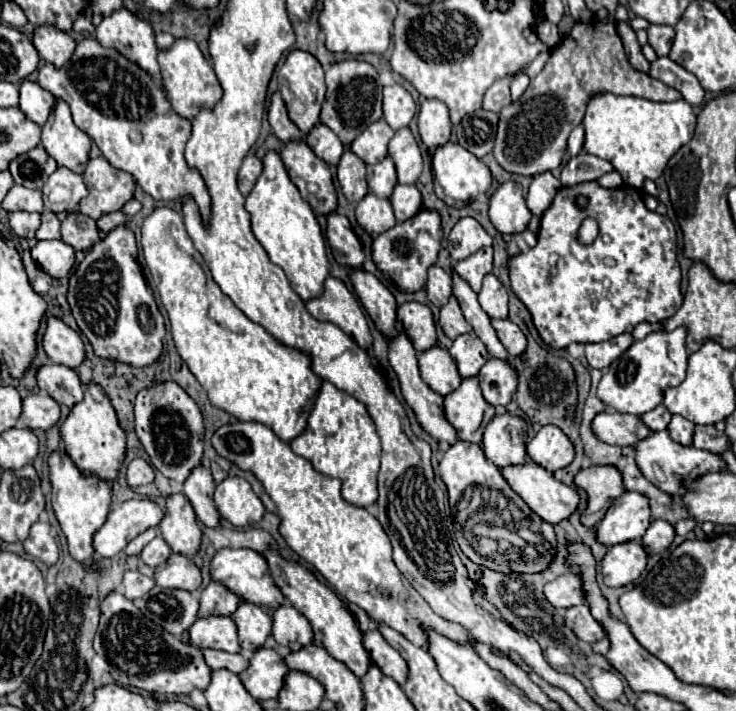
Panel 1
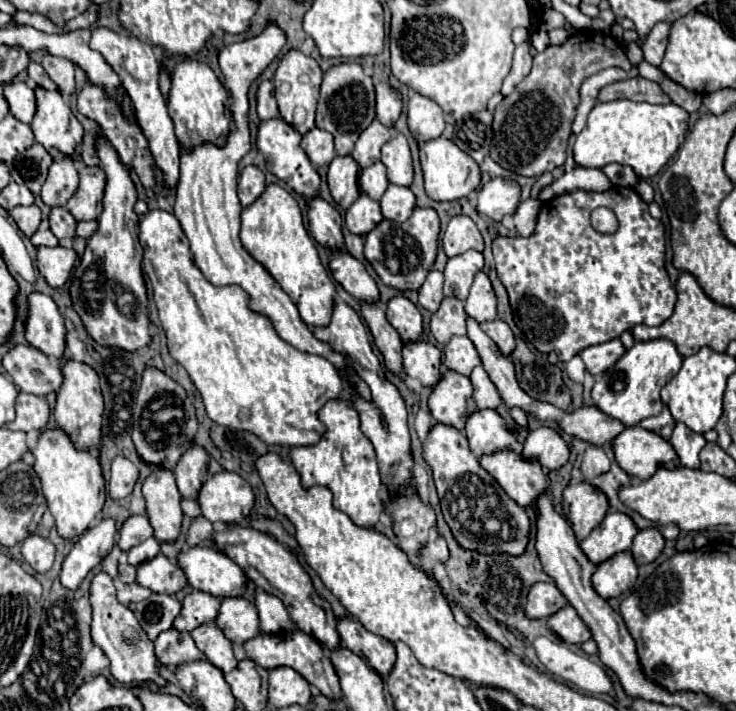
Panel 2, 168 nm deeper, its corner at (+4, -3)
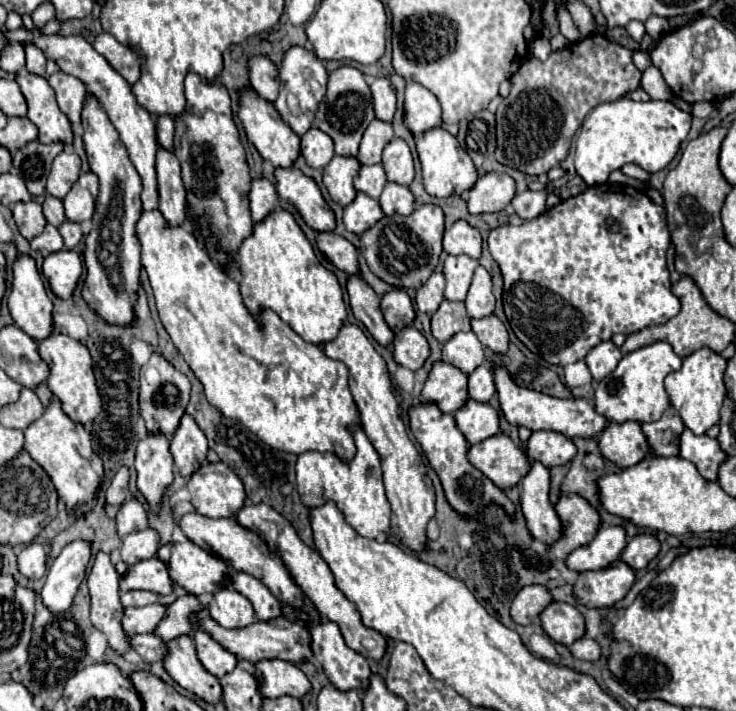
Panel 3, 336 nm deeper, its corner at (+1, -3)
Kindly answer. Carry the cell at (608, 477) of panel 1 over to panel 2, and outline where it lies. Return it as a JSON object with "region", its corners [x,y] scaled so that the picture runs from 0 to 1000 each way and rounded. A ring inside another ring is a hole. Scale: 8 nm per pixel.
{"region":[[[784,679],[770,682],[765,691],[765,722],[787,761],[795,758],[819,733],[825,716],[825,699],[811,685]]]}

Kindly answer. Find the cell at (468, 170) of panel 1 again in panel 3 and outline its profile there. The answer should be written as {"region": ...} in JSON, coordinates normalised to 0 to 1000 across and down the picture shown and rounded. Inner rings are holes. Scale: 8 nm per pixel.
{"region":[[[601,179],[595,181],[584,181],[579,184],[571,195],[568,195],[568,221],[571,221],[571,232],[573,232],[573,249],[576,249],[576,263],[587,277],[611,277],[611,274],[628,274],[630,269],[641,266],[641,260],[649,252],[647,235],[641,229],[641,224],[636,221],[636,215],[630,215],[630,210],[625,207],[625,201],[620,198],[617,190],[611,190],[609,184],[603,184]]]}

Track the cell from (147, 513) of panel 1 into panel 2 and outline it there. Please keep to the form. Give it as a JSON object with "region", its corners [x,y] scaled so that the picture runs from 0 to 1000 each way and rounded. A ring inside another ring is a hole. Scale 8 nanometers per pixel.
{"region":[[[140,730],[126,738],[86,786],[80,817],[88,828],[105,828],[115,809],[140,789],[140,783],[154,772],[156,764],[156,733]]]}

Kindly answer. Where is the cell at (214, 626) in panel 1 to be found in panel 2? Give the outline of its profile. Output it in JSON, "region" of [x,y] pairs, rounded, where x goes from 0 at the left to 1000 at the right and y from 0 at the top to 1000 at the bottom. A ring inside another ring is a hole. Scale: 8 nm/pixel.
{"region":[[[273,879],[260,887],[260,896],[270,910],[270,916],[281,924],[281,930],[289,932],[295,941],[300,941],[303,947],[322,938],[314,902],[292,879]]]}

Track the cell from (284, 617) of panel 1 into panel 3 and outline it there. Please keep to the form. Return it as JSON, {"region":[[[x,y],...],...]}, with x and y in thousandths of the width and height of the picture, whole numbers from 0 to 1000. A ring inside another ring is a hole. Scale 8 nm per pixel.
{"region":[[[318,806],[313,809],[313,823],[329,834],[332,840],[340,842],[340,848],[345,851],[348,868],[353,873],[367,873],[383,865],[383,848],[367,834],[367,828],[351,817],[348,812],[337,809],[337,806]]]}

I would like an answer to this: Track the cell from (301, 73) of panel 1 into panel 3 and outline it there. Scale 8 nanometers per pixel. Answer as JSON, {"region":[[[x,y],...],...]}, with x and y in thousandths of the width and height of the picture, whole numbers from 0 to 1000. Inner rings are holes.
{"region":[[[397,66],[386,77],[380,91],[380,134],[372,142],[372,150],[386,167],[386,173],[397,179],[399,187],[413,190],[424,179],[432,145],[443,131],[443,111],[446,103],[440,97],[440,86],[435,86],[424,72],[416,72],[410,66]]]}

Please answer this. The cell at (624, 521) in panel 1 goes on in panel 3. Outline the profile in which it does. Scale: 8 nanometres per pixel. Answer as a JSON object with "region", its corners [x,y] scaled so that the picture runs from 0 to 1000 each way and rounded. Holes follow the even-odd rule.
{"region":[[[845,738],[815,741],[807,761],[802,761],[793,769],[785,769],[772,781],[769,797],[785,806],[821,800],[842,786],[842,778],[848,775],[851,764],[853,764],[853,755]]]}

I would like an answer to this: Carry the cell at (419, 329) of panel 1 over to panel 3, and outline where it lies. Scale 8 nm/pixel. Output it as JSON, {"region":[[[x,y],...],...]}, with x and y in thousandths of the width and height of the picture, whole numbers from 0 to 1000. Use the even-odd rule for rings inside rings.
{"region":[[[533,406],[533,409],[527,409],[527,412],[519,418],[516,432],[519,432],[519,440],[522,440],[524,454],[527,454],[535,466],[560,457],[563,449],[565,449],[560,423],[557,423],[557,418],[552,415],[552,409],[546,409],[546,406]]]}

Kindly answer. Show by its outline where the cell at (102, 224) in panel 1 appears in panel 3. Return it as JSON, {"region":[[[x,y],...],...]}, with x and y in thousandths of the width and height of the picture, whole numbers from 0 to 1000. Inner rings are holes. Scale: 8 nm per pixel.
{"region":[[[87,311],[82,319],[79,319],[84,336],[87,336],[87,347],[90,350],[101,350],[103,342],[111,336],[111,319],[109,314],[101,314],[101,311]]]}

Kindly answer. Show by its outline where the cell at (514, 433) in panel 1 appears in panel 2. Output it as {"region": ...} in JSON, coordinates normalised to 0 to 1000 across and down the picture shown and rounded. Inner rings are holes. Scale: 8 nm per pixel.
{"region":[[[648,575],[643,584],[637,584],[632,609],[637,629],[648,643],[681,632],[697,632],[702,623],[700,612],[686,601],[681,584],[670,575]]]}

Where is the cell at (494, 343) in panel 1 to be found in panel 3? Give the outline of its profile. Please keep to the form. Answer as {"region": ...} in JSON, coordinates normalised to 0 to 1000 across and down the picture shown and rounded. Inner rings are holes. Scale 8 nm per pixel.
{"region":[[[668,511],[668,525],[671,525],[682,581],[690,589],[693,598],[712,598],[720,606],[747,603],[747,606],[758,606],[758,609],[764,609],[774,617],[777,615],[807,617],[826,601],[826,589],[813,584],[799,561],[777,561],[777,558],[774,561],[755,561],[755,558],[747,558],[747,556],[731,553],[726,547],[704,544],[696,536],[696,530],[690,530],[690,522],[677,511]]]}

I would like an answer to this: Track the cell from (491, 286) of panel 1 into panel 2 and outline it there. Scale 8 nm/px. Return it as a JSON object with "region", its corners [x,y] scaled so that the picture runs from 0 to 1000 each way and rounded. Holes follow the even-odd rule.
{"region":[[[656,381],[645,387],[645,395],[637,406],[637,418],[632,423],[632,437],[637,446],[643,446],[651,454],[675,446],[675,418],[664,390]]]}

